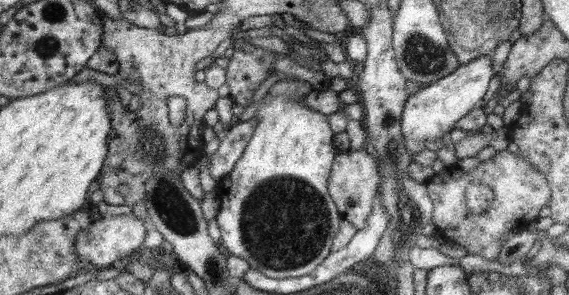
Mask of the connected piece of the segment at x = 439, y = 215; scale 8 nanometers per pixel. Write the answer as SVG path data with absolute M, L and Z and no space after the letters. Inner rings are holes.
M496 148L495 156L479 163L475 171L465 173L454 167L444 169L433 175L427 188L435 202L432 223L437 227L441 238L445 237L452 244L466 248L468 254L477 254L487 260L498 258L502 249L499 239L507 231L516 232L534 223L539 218L541 209L549 206L551 200L551 187L545 175L527 163L525 158L502 148ZM471 184L487 185L496 194L493 204L483 214L471 214L471 210L464 206L463 194Z

